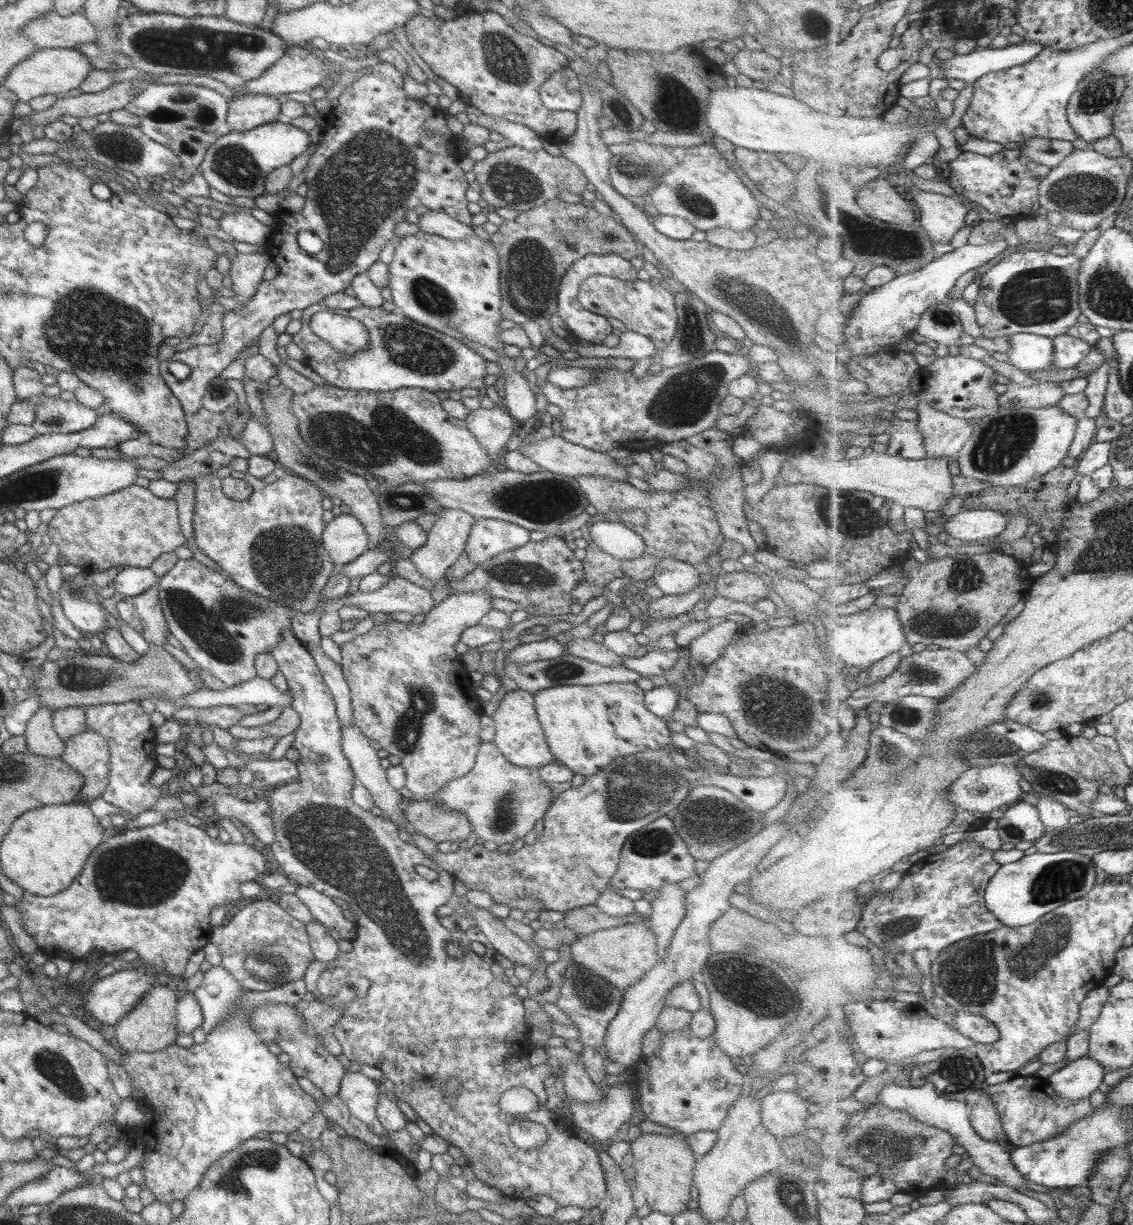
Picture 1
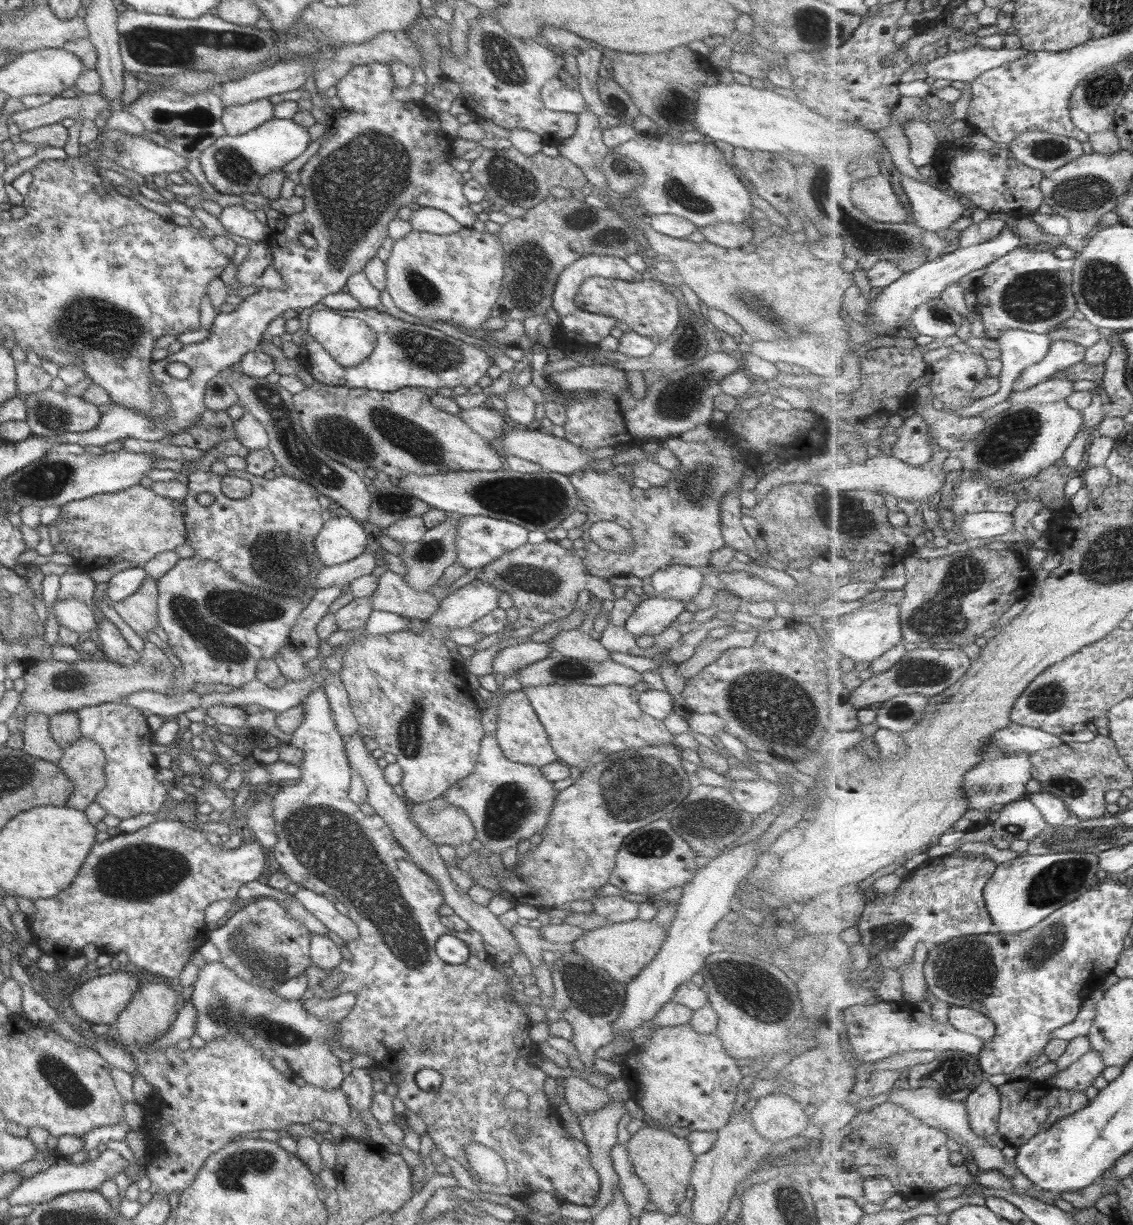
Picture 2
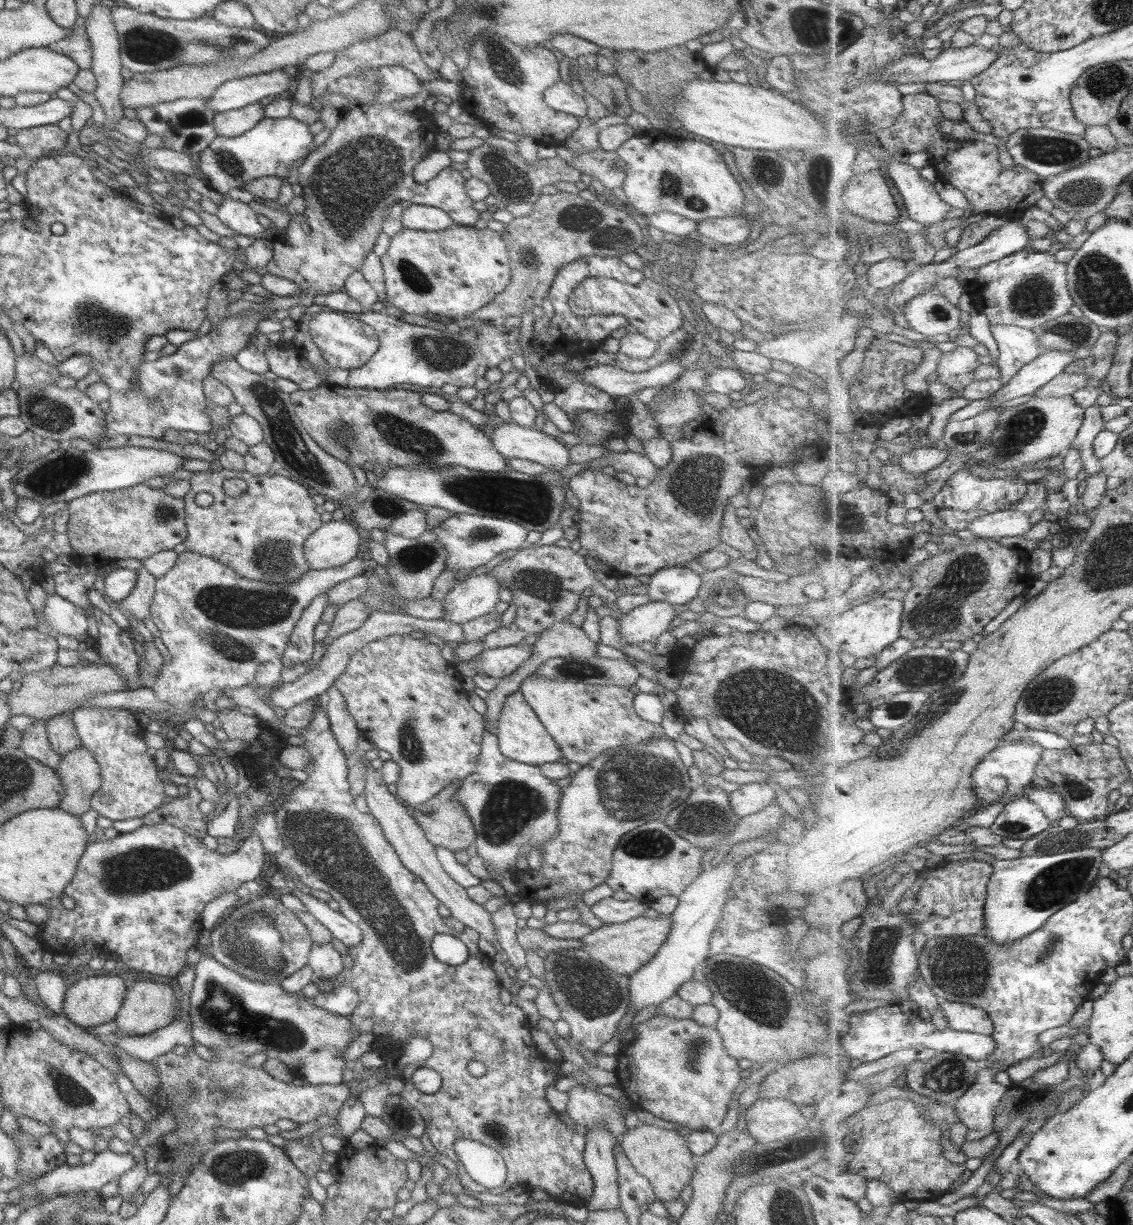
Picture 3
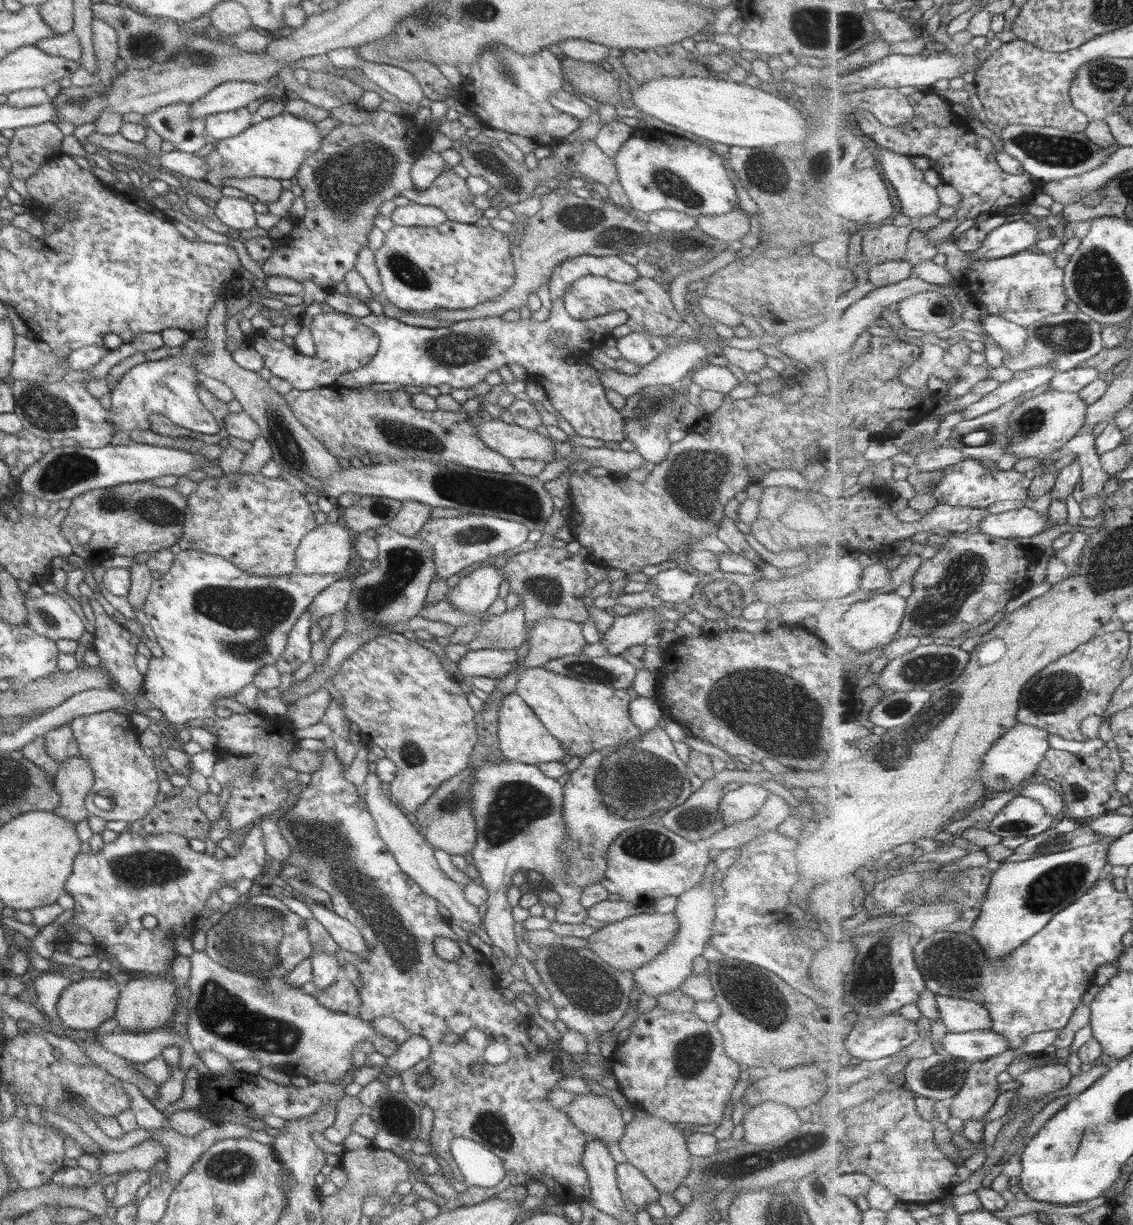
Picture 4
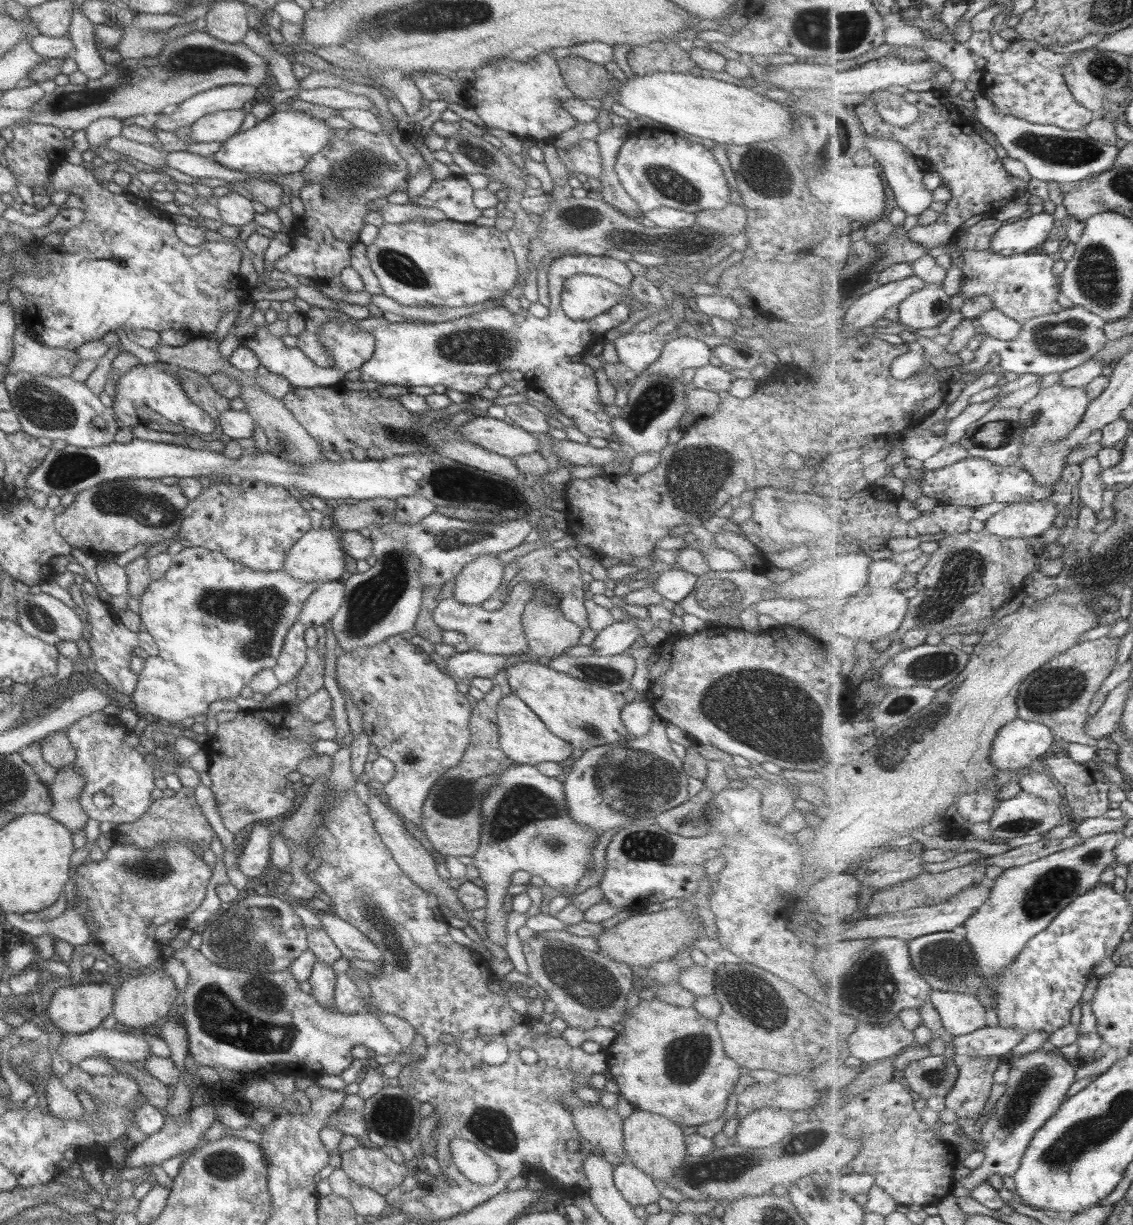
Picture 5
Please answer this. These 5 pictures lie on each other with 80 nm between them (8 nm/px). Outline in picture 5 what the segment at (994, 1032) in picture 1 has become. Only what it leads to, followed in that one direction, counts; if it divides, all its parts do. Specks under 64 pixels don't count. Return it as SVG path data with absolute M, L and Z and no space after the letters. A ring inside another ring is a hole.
M933 989L930 1000L955 1037L987 1026L987 1007L975 996Z

